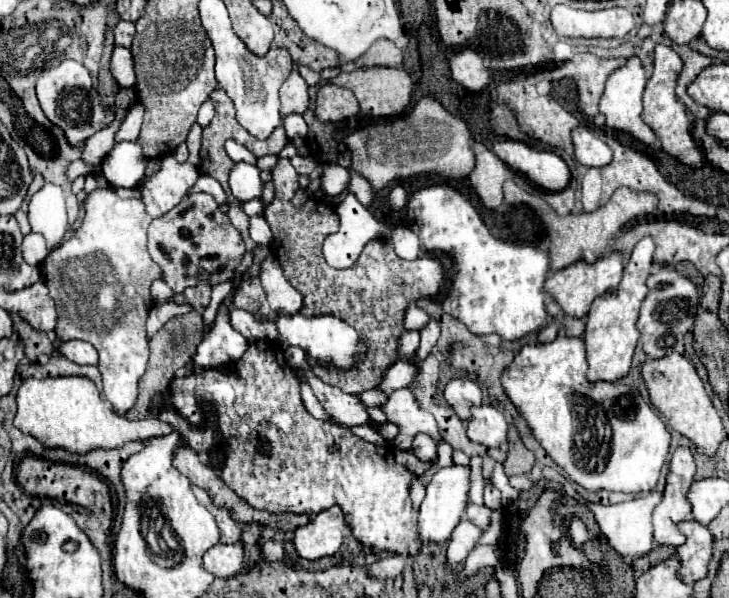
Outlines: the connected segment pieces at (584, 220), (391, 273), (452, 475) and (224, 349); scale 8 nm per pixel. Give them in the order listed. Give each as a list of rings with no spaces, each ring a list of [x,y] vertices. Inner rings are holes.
[[[507,179],[507,183],[503,185],[503,191],[505,191],[505,199],[507,199],[509,203],[513,203],[513,205],[517,205],[517,203],[527,203],[531,209],[535,209],[535,213],[537,213],[539,219],[543,221],[543,225],[545,225],[545,229],[547,229],[547,237],[549,237],[549,241],[551,241],[551,245],[549,245],[551,271],[559,271],[559,269],[563,269],[563,267],[569,267],[569,265],[575,263],[577,259],[593,261],[595,257],[607,253],[607,251],[611,249],[611,243],[613,243],[613,239],[615,239],[615,233],[617,233],[627,221],[631,221],[631,219],[635,219],[635,217],[641,217],[641,215],[651,215],[651,213],[655,213],[657,201],[659,201],[657,195],[651,195],[651,193],[647,193],[647,191],[637,193],[637,191],[631,191],[629,187],[621,187],[621,189],[617,189],[617,191],[611,195],[611,199],[609,199],[603,207],[599,207],[599,209],[595,209],[595,211],[591,211],[591,213],[577,213],[577,215],[575,215],[575,213],[569,213],[569,215],[561,217],[561,215],[557,215],[557,213],[553,211],[553,207],[551,207],[547,201],[543,201],[541,197],[533,197],[533,193],[529,193],[529,191],[525,191],[525,189],[521,189],[521,187],[517,187],[517,183],[515,183],[513,179]]]
[[[279,159],[273,167],[275,199],[265,207],[265,221],[273,231],[271,253],[283,267],[285,279],[303,295],[301,315],[335,315],[359,331],[359,339],[367,343],[367,351],[359,367],[351,371],[331,371],[331,367],[315,367],[307,359],[311,371],[321,381],[343,389],[345,393],[361,393],[373,389],[389,365],[397,361],[397,339],[403,333],[403,317],[409,303],[423,297],[437,295],[443,283],[443,267],[431,257],[419,257],[405,261],[395,255],[389,239],[377,239],[367,243],[355,265],[347,269],[333,269],[327,265],[321,253],[321,245],[327,235],[339,231],[339,217],[335,209],[321,199],[309,199],[303,207],[293,207],[289,201],[299,189],[297,173],[289,159]]]
[[[453,463],[451,467],[435,471],[433,479],[427,485],[427,495],[419,511],[419,533],[423,541],[443,543],[451,537],[453,529],[459,525],[459,519],[463,519],[465,509],[469,505],[469,491],[471,491],[471,467]]]
[[[235,275],[231,279],[231,283],[233,283],[233,289],[231,289],[231,293],[219,305],[213,329],[203,337],[203,341],[197,347],[197,353],[191,359],[191,363],[187,365],[187,369],[217,367],[217,365],[233,363],[233,361],[237,361],[247,351],[247,347],[249,347],[247,339],[241,333],[233,331],[233,327],[229,323],[229,309],[231,309],[233,297],[237,293],[237,287],[241,283],[241,277]]]

